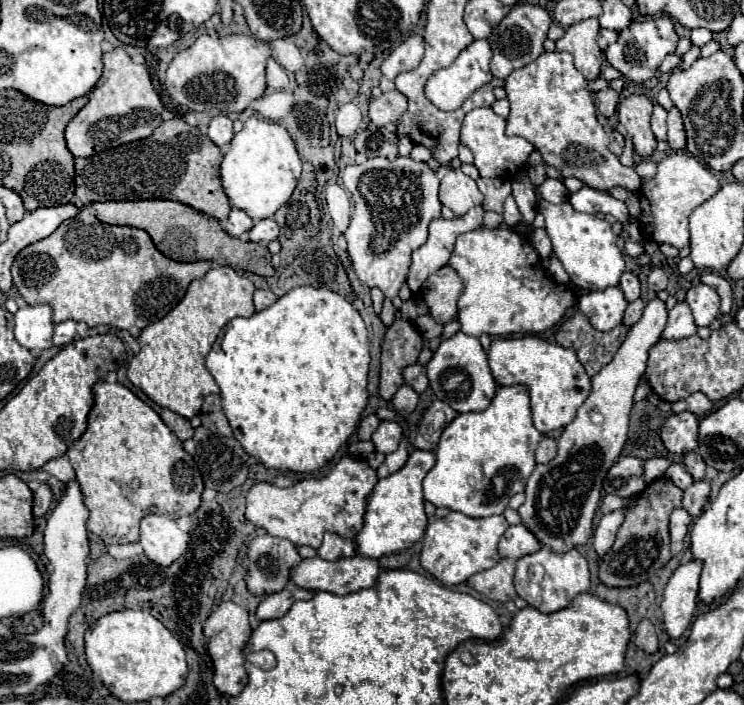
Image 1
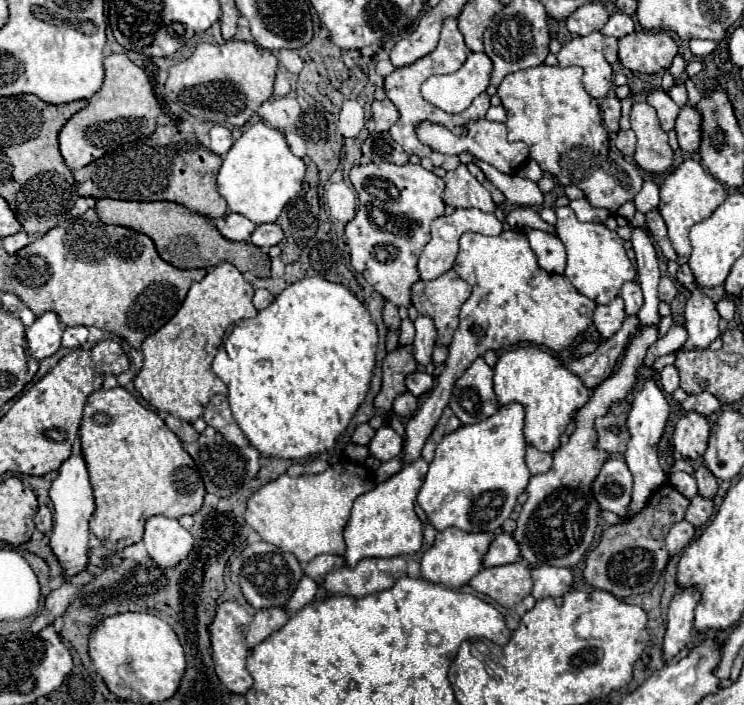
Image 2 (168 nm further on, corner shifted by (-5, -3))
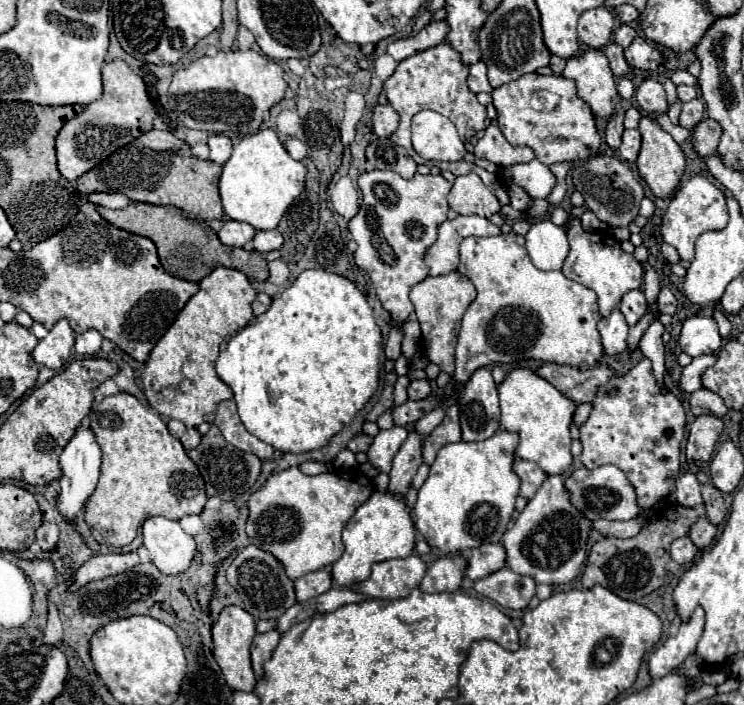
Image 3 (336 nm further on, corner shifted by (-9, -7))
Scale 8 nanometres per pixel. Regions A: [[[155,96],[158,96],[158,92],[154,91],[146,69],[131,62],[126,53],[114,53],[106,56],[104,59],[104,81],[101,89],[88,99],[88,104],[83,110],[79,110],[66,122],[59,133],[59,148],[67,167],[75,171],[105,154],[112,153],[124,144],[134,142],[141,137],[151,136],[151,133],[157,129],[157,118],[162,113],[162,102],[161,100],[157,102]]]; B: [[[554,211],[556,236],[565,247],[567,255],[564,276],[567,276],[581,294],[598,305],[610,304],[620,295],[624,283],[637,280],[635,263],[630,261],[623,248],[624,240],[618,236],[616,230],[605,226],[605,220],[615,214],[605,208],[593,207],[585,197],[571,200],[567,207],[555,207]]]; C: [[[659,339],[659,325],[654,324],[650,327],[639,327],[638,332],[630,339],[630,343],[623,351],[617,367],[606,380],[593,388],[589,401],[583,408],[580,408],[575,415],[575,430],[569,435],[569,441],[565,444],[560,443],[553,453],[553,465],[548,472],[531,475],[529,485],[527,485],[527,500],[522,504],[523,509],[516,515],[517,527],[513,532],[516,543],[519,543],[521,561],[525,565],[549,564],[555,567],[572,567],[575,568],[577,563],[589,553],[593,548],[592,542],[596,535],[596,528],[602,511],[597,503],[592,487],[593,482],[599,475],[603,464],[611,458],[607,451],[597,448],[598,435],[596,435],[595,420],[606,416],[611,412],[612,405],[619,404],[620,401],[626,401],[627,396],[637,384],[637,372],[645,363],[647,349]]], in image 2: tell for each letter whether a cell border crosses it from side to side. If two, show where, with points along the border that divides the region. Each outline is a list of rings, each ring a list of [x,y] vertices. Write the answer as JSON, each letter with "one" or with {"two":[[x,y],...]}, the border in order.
{"A":"one","B":{"two":[[568,206],[581,221],[600,221],[604,223]]},"C":"one"}

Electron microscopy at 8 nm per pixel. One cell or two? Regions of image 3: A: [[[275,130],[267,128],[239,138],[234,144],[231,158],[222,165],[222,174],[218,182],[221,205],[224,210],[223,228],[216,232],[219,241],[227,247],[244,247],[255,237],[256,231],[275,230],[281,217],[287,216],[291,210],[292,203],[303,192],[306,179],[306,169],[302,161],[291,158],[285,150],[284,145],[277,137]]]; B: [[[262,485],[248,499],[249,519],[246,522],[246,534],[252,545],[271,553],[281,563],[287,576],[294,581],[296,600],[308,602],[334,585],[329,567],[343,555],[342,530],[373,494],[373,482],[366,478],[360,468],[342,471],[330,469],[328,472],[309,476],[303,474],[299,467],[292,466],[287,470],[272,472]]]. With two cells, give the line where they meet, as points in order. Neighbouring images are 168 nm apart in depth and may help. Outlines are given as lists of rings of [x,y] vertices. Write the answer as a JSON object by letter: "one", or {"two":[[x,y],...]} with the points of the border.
{"A":{"two":[[225,218],[246,221],[256,230]]},"B":{"two":[[328,568],[326,566],[321,567],[305,573],[294,581]]}}

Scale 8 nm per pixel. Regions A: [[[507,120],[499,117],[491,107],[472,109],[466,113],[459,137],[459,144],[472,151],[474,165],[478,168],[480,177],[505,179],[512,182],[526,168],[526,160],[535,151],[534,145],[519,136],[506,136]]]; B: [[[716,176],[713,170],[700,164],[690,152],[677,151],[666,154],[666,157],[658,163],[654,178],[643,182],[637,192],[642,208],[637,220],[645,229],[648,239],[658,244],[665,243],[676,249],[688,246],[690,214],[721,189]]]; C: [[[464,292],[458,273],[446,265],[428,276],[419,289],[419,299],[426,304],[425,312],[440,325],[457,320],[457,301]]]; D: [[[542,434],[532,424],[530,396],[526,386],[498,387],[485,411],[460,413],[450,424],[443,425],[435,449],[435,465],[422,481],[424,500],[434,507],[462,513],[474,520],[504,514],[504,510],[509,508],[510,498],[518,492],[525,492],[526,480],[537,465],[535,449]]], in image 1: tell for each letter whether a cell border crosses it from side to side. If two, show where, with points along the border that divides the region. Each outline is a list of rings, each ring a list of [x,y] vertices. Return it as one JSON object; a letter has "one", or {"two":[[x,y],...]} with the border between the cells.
{"A":"one","B":"one","C":"one","D":"one"}

